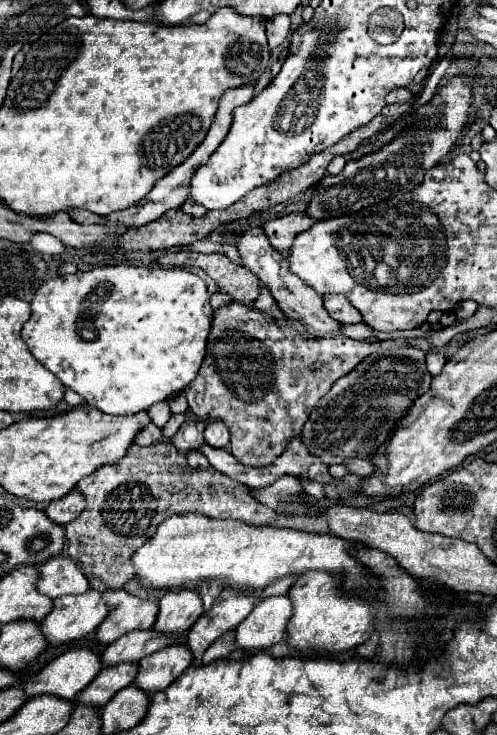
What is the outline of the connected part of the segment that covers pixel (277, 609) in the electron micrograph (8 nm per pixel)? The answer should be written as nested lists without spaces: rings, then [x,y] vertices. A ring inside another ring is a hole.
[[[285,596],[263,598],[251,614],[235,628],[235,642],[245,652],[265,650],[285,640],[285,626],[291,618],[291,602]]]

